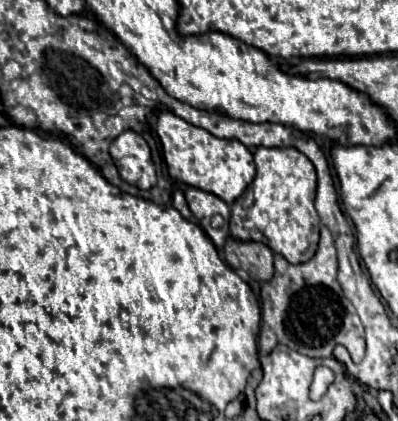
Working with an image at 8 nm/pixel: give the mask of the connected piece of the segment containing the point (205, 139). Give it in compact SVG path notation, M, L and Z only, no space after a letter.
M162 112L158 116L158 136L164 146L164 160L168 164L168 174L188 186L206 190L232 204L254 180L253 153L238 140L222 140L206 132L204 128L192 126L172 112Z

